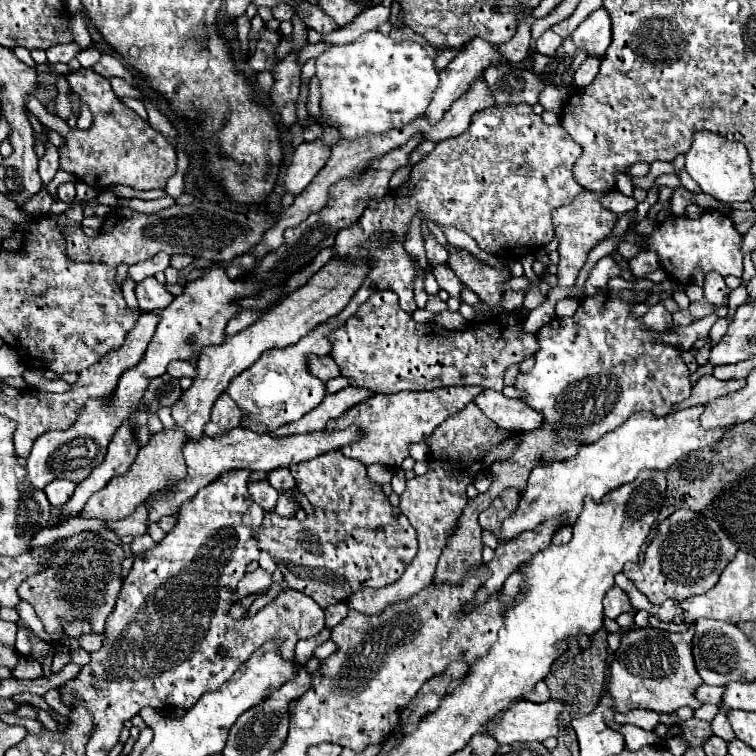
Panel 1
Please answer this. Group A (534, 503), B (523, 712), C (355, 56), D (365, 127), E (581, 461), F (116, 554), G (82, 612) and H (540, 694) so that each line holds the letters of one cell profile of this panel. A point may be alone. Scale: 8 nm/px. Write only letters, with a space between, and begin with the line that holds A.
A E
B
C D
F G
H

